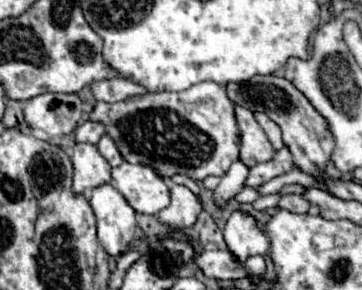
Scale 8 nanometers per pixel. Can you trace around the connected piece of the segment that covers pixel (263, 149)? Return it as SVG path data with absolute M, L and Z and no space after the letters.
M235 106L235 114L237 114L239 130L241 130L241 162L253 168L257 164L273 160L275 148L271 146L267 134L255 120L253 112L243 106Z

